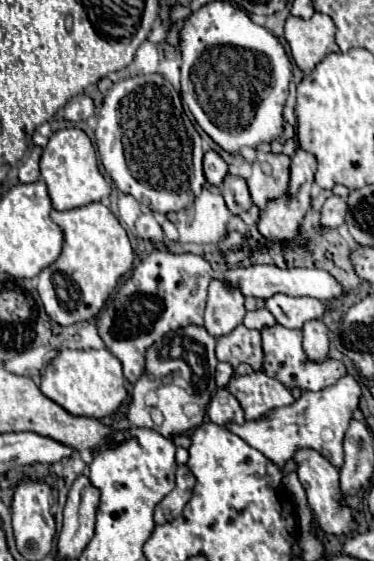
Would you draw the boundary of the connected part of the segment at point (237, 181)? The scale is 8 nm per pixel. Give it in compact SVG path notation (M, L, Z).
M227 176L223 180L223 198L225 198L225 204L227 208L233 212L233 214L243 214L251 208L251 194L249 194L249 188L247 188L247 182L243 178L237 178L237 176Z

